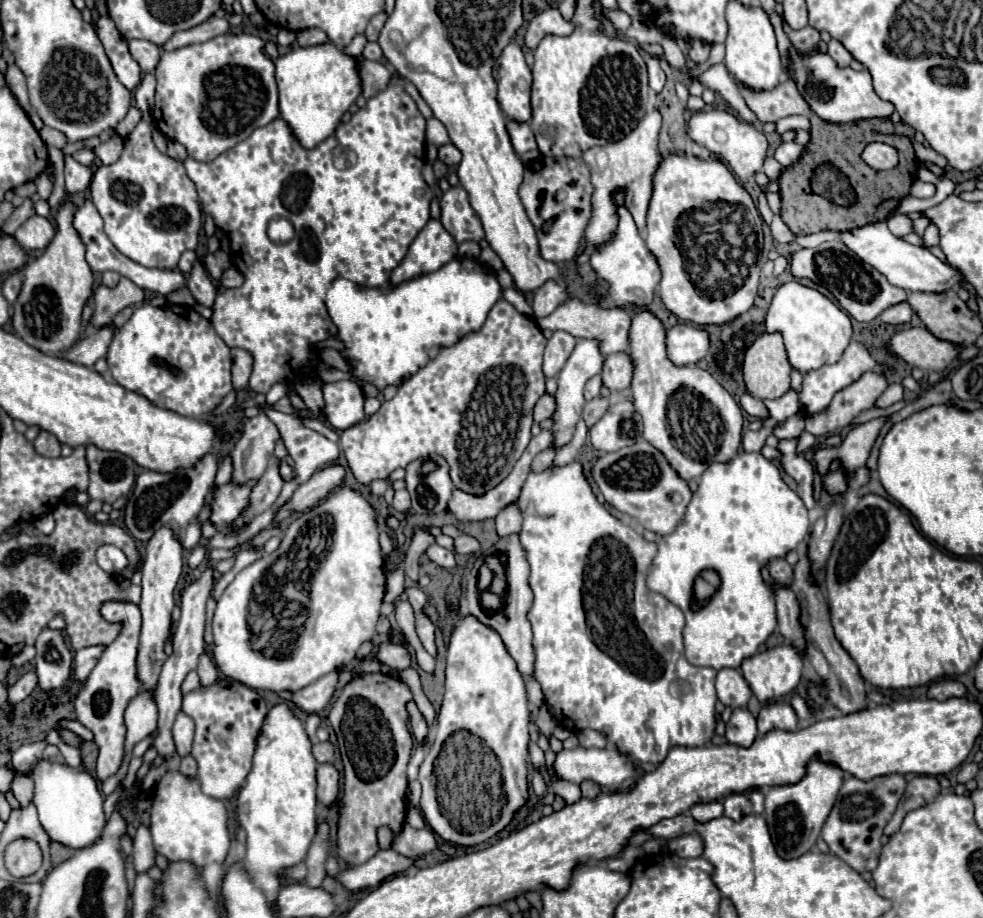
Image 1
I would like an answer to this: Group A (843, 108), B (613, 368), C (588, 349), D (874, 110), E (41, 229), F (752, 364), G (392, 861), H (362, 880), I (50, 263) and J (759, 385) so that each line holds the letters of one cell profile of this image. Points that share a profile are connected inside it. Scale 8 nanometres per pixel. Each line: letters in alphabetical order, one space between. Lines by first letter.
A D
B
C
E
F J
G H
I

